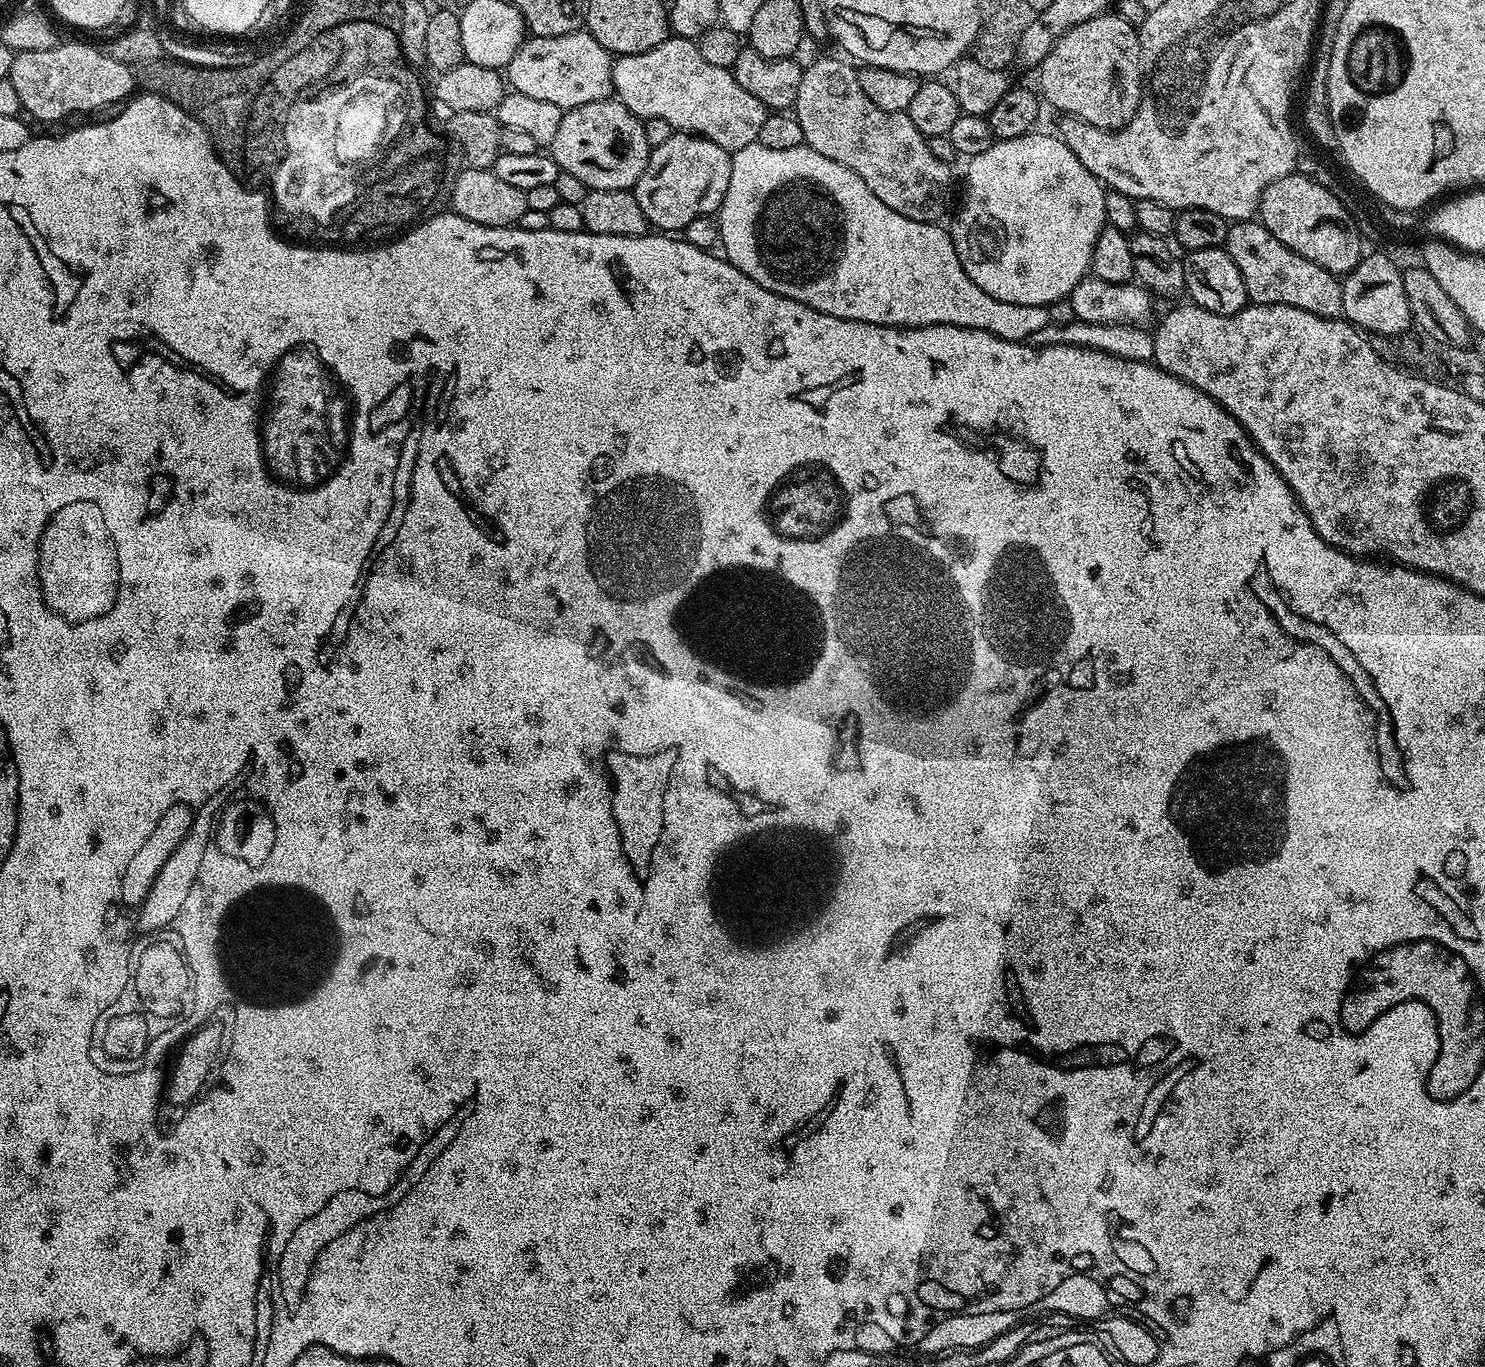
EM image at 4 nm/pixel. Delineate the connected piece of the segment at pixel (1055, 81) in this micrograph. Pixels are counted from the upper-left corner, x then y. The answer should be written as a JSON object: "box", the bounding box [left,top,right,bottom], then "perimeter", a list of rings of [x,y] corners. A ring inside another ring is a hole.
{"box":[1040,13,1143,131],"perimeter":[[[1114,13],[1096,15],[1068,28],[1040,64],[1044,86],[1040,94],[1047,105],[1108,131],[1132,121],[1143,92],[1139,31]]]}

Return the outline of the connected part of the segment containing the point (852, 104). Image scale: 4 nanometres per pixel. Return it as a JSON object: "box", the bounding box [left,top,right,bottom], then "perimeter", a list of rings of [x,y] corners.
{"box":[794,60,953,222],"perimeter":[[[816,60],[804,68],[794,105],[804,144],[846,166],[846,170],[854,170],[890,210],[914,218],[914,222],[943,221],[948,207],[949,212],[953,207],[953,165],[942,162],[942,158],[932,153],[928,137],[910,122],[907,112],[891,112],[874,106],[858,82],[857,69],[844,60]]]}

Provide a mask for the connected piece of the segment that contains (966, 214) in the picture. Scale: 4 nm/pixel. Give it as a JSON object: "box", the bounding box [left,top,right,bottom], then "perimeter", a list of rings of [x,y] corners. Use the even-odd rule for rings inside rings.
{"box":[950,130,1106,306],"perimeter":[[[1033,130],[1026,136],[1009,140],[996,140],[990,146],[990,150],[982,150],[982,154],[971,157],[967,161],[968,177],[964,180],[964,201],[961,202],[960,209],[958,209],[958,204],[955,209],[956,221],[950,224],[954,250],[958,250],[962,270],[970,274],[974,286],[982,286],[982,290],[986,290],[990,298],[998,298],[998,302],[1010,302],[1018,306],[1047,306],[1059,300],[1069,299],[1074,286],[1078,286],[1080,279],[1089,275],[1094,242],[1098,242],[1098,234],[1102,234],[1102,230],[1106,227],[1105,185],[1101,184],[1097,176],[1090,174],[1090,170],[1086,170],[1086,166],[1082,166],[1078,158],[1074,158],[1074,150],[1070,150],[1070,146],[1066,146],[1059,135],[1047,136],[1046,133],[1040,131]]]}

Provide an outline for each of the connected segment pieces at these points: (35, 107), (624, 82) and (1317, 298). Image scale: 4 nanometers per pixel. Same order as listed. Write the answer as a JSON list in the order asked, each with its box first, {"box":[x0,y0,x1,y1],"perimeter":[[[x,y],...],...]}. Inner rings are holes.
[{"box":[8,42,137,121],"perimeter":[[[57,42],[50,50],[15,53],[8,80],[18,93],[21,109],[29,112],[27,115],[33,121],[64,120],[75,112],[96,112],[107,104],[119,105],[125,98],[131,97],[132,88],[137,87],[136,77],[129,65],[110,58],[92,44],[64,42]]]},{"box":[612,35,770,154],"perimeter":[[[669,35],[667,40],[662,41],[658,46],[654,46],[650,50],[646,50],[642,54],[630,54],[629,56],[617,56],[612,62],[612,90],[615,99],[621,100],[641,120],[649,120],[650,118],[663,118],[665,122],[670,122],[670,126],[674,130],[705,136],[710,142],[714,142],[718,146],[722,146],[729,154],[745,148],[758,141],[758,130],[762,130],[762,122],[766,122],[766,118],[770,115],[769,109],[764,107],[762,101],[754,98],[754,94],[749,94],[746,90],[742,90],[742,86],[738,86],[738,82],[732,77],[731,71],[718,66],[710,66],[710,62],[706,62],[706,58],[702,58],[699,43],[695,40],[684,40],[681,36]]]},{"box":[1226,219,1342,318],"perimeter":[[[1255,219],[1229,223],[1226,251],[1230,258],[1234,258],[1234,266],[1238,266],[1242,282],[1246,282],[1251,303],[1298,306],[1298,310],[1310,310],[1310,314],[1329,318],[1341,315],[1342,290],[1338,277],[1318,266],[1318,262],[1310,262],[1310,258],[1294,254],[1290,246],[1282,246],[1282,242],[1278,242],[1278,238],[1274,238],[1274,234],[1270,234],[1264,224]]]}]

